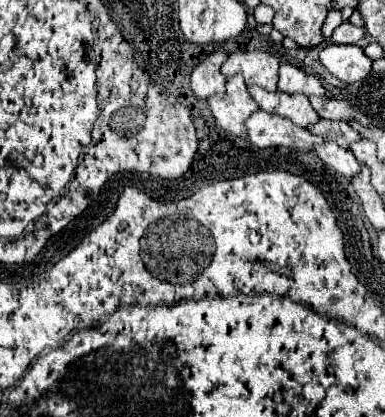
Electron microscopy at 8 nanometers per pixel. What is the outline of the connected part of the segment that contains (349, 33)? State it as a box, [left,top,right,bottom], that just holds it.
[333,21,363,43]

